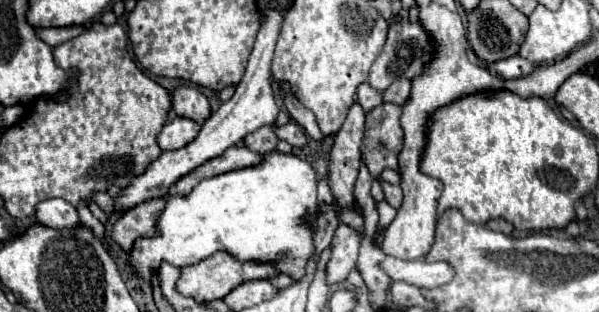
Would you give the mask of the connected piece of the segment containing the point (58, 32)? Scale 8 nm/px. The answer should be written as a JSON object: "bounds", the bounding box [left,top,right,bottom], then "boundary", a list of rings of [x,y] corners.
{"bounds":[37,26,87,47],"boundary":[[[71,26],[64,28],[39,29],[37,36],[48,45],[55,47],[60,45],[87,30],[84,26]]]}

